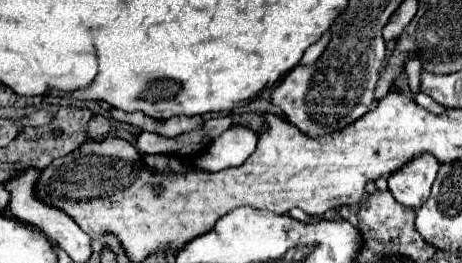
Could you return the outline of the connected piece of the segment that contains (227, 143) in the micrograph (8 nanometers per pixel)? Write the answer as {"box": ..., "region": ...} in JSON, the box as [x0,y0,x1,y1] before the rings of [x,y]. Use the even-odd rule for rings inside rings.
{"box":[197,126,257,172],"region":[[[231,126],[219,138],[215,138],[205,154],[197,158],[197,166],[209,172],[243,164],[257,146],[257,132],[245,126]]]}

